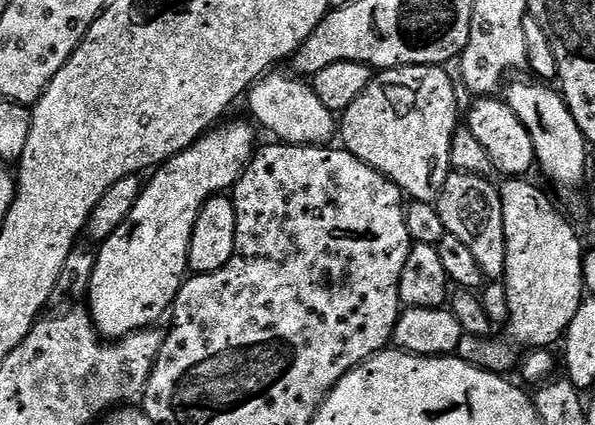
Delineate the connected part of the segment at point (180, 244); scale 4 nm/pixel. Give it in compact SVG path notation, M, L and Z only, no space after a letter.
M247 119L232 120L229 124L221 123L204 133L191 148L169 158L151 173L152 181L140 189L140 197L130 210L126 222L110 234L99 245L96 252L94 278L88 283L87 307L92 314L92 323L101 337L115 342L129 336L131 332L142 332L145 328L159 325L176 300L178 290L189 275L188 251L198 222L198 214L204 203L217 194L227 193L235 188L240 176L257 151L257 129Z

